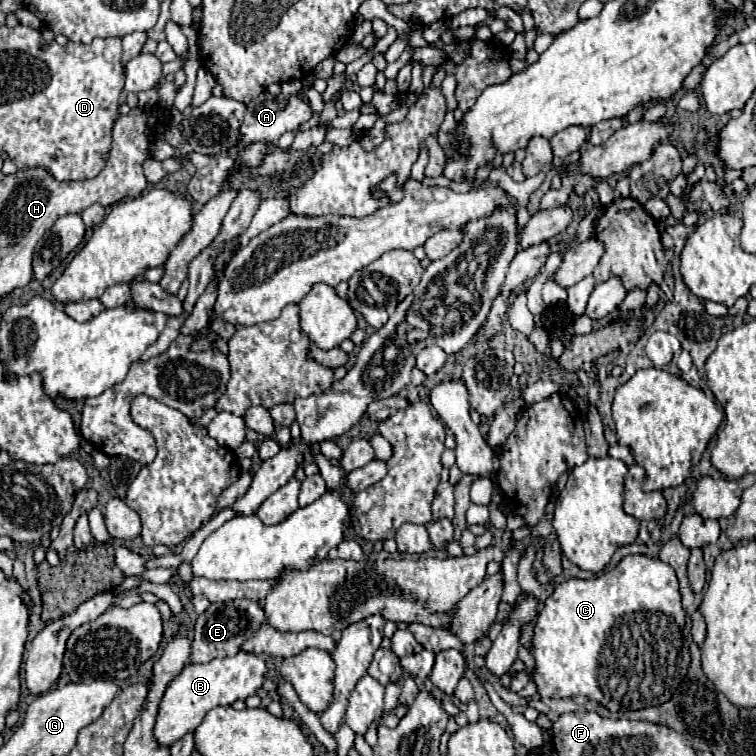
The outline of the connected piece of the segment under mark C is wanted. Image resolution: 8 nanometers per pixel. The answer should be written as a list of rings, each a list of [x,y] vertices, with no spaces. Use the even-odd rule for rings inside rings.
[[[630,554],[602,576],[590,580],[572,578],[558,584],[538,612],[530,644],[530,654],[536,660],[534,682],[538,694],[542,698],[588,696],[604,704],[610,712],[664,704],[686,678],[690,664],[688,644],[682,634],[684,618],[686,612],[680,604],[676,572],[658,558]]]

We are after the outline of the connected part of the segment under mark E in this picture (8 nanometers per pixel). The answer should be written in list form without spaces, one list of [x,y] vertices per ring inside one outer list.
[[[226,600],[226,602],[214,602],[210,604],[194,624],[194,636],[192,636],[192,662],[204,664],[214,658],[226,658],[238,654],[240,646],[250,640],[260,626],[266,622],[266,614],[260,602],[254,600]]]

